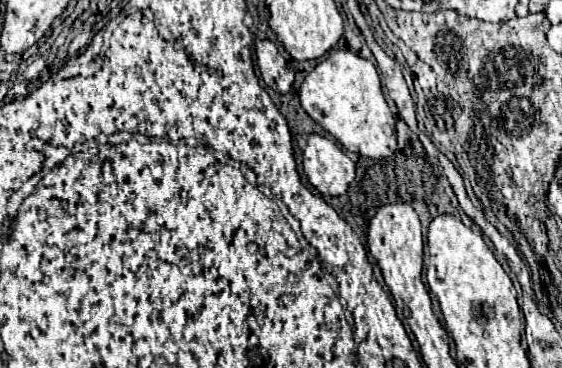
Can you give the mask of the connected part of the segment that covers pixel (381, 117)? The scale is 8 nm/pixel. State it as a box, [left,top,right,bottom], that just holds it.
[300,51,396,159]

